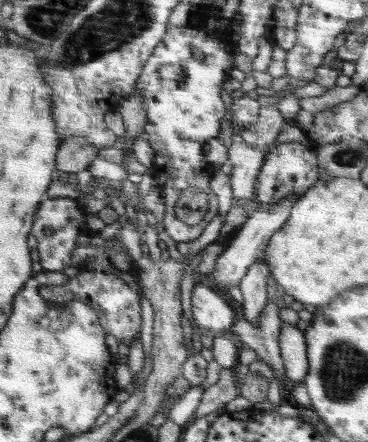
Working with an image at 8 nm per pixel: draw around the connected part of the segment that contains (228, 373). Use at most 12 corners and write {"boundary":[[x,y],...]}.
{"boundary":[[231,369],[203,392],[191,422],[226,405],[240,394]]}

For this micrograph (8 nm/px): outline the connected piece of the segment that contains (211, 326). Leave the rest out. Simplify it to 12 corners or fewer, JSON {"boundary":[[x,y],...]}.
{"boundary":[[203,281],[191,303],[200,336],[235,324],[232,307]]}

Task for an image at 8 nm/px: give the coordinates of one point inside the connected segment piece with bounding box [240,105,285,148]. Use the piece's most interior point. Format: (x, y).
(265, 129)

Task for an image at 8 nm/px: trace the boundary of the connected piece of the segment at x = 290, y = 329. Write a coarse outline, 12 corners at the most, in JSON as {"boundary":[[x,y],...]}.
{"boundary":[[285,324],[279,347],[285,376],[293,386],[307,376],[307,340]]}

